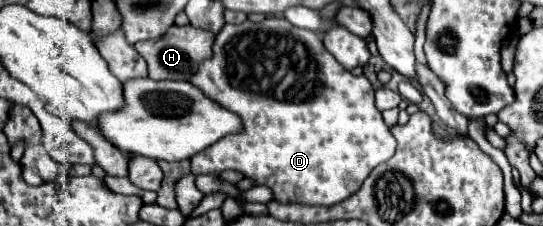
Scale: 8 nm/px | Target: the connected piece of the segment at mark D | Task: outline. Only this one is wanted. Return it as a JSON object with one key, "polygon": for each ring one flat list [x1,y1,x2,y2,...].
{"polygon":[[274,17,264,19,262,23,244,21,240,25,224,25,222,31,214,37,212,51,214,51,212,57,204,59,198,65,196,73,188,79,188,83,192,83,194,87,198,87,208,99,212,99,214,103,218,103,220,107,236,113,240,117,240,121,242,121,242,131,226,135,220,141,216,141,214,145,210,145,208,149,204,149,204,151,196,153,194,157,190,157,190,165,192,165,192,173,194,175,200,175,200,173,222,173,226,169,236,169,236,171,242,171,246,177,254,179,258,185,268,185,274,191,274,199,276,201,300,201,300,203,306,203,306,205,334,205,338,201,344,201,352,193,356,193,360,189,360,185,364,183,364,179,372,173,372,169,392,157,392,153,396,149,396,139,392,137,388,125,382,121,382,115,380,115,380,111,374,105,374,89,372,89,370,81,364,75,354,77,350,71,346,71,324,49,320,35,316,35,314,31,288,25,288,21,274,19]]}

